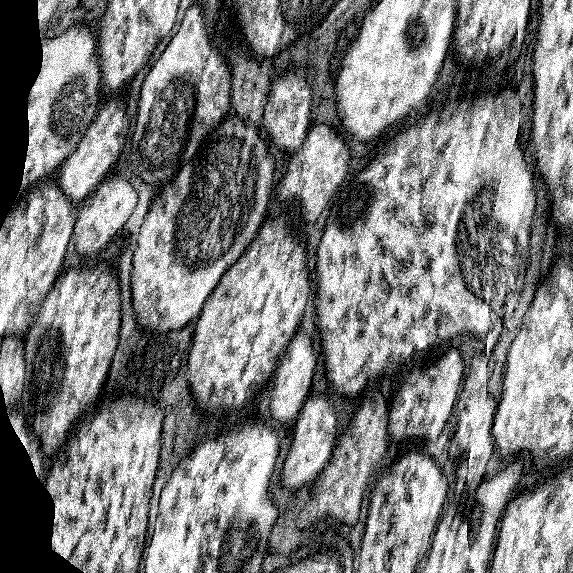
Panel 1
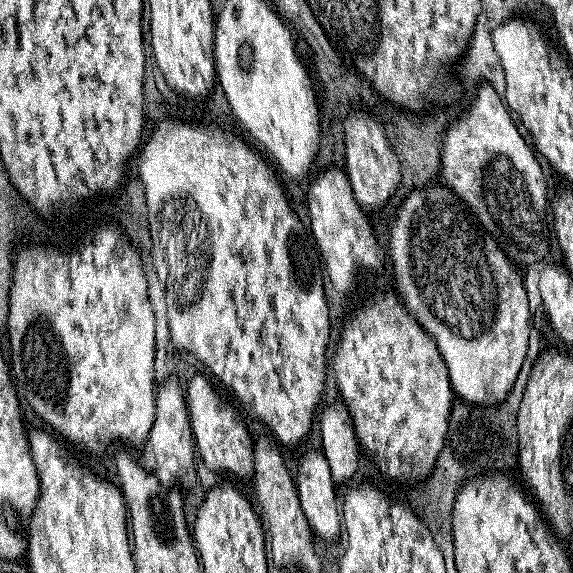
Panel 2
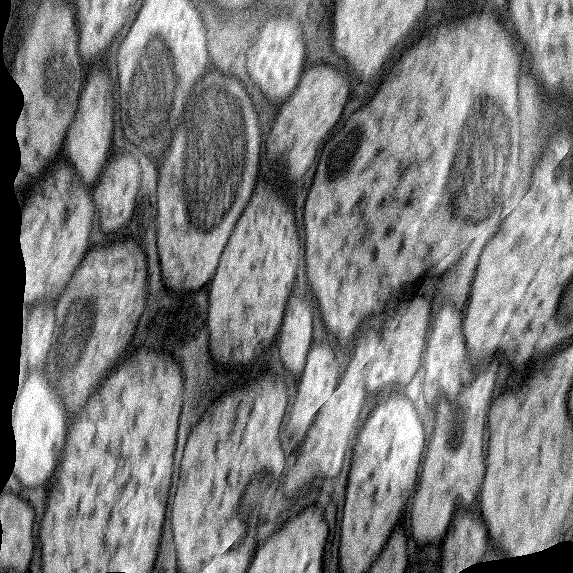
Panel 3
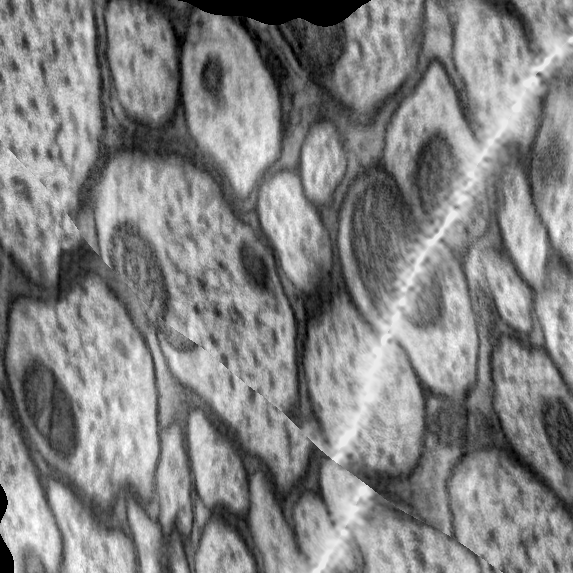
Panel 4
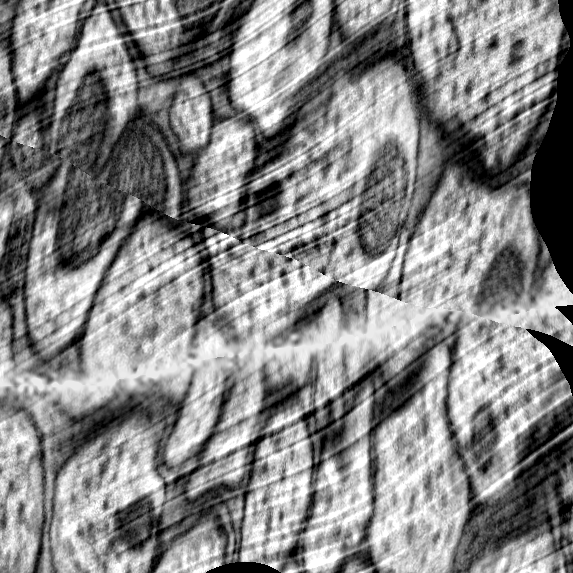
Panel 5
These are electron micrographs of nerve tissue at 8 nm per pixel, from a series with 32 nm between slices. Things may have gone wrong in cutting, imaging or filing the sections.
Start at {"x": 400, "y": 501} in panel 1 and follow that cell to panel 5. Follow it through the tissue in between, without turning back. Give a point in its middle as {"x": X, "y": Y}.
{"x": 282, "y": 464}

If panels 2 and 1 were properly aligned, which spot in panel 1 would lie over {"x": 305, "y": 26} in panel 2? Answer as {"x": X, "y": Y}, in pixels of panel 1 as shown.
{"x": 349, "y": 10}

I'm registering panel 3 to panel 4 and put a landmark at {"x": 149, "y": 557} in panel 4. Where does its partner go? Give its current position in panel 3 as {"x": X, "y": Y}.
{"x": 473, "y": 424}

